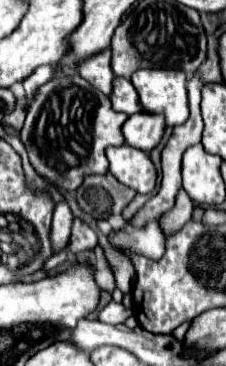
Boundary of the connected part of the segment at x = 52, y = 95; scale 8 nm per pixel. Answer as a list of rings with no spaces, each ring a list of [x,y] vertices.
[[[57,75],[41,85],[29,101],[19,137],[37,175],[59,189],[73,193],[83,183],[85,175],[107,173],[109,163],[105,149],[109,145],[125,143],[121,133],[125,121],[127,115],[113,111],[109,97],[97,91],[81,75]]]

